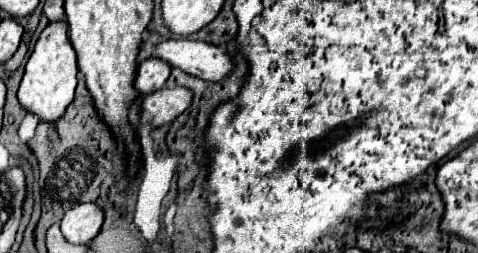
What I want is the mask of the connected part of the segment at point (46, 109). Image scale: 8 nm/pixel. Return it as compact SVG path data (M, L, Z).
M63 20L49 22L27 60L25 74L17 92L19 102L27 112L37 114L41 120L55 122L63 116L65 108L71 104L75 86L77 86L77 56L67 38L67 22Z

